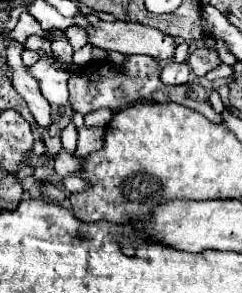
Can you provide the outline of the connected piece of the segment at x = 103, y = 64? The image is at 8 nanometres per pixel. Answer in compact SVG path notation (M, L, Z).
M125 56L125 60L121 64L115 64L111 60L91 60L87 66L79 68L79 74L73 74L69 78L71 108L73 108L73 112L87 116L99 108L111 108L113 112L117 112L117 110L125 108L127 104L143 102L143 100L161 102L161 104L175 102L175 104L181 104L185 108L191 108L195 112L203 114L205 118L209 118L215 124L221 122L221 114L213 112L213 108L207 100L207 92L201 84L167 86L161 82L159 74L161 74L159 64L149 56Z

